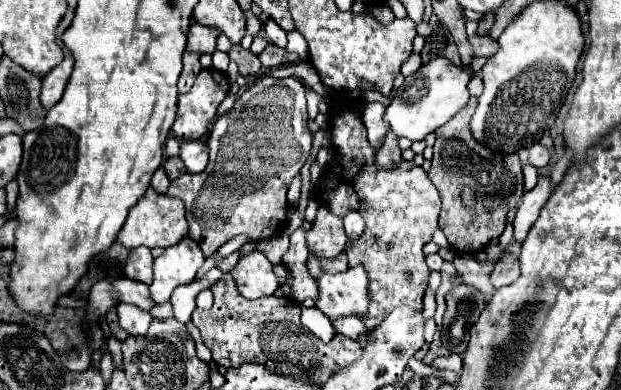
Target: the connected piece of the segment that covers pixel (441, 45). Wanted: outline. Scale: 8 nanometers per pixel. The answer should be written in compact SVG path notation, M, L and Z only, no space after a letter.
M444 25L436 27L434 35L426 39L426 45L422 49L422 63L428 63L436 57L448 57L454 65L460 65L460 55L456 49L456 43L452 41L452 35L444 29Z

